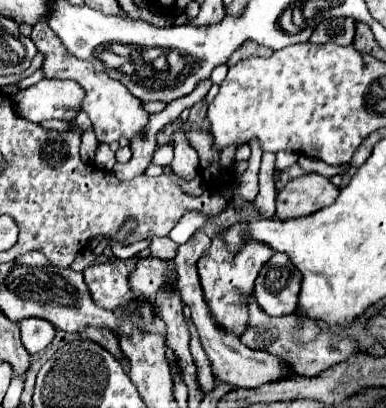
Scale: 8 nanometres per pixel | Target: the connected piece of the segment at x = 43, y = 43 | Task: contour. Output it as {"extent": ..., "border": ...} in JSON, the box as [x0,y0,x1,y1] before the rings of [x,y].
{"extent":[32,22,150,142],"border":[[[46,22],[38,24],[32,28],[32,42],[36,44],[38,52],[44,54],[44,62],[42,62],[42,70],[44,70],[44,78],[54,78],[54,80],[74,80],[84,88],[84,102],[82,102],[82,110],[88,114],[88,118],[92,120],[94,132],[98,142],[116,142],[118,138],[126,136],[128,140],[132,136],[136,136],[148,122],[150,114],[144,110],[142,102],[134,96],[130,96],[128,88],[122,86],[122,82],[116,82],[112,78],[108,78],[106,72],[98,72],[88,60],[80,60],[74,58],[58,40],[58,36],[54,36],[54,32],[50,30],[50,26]]]}

